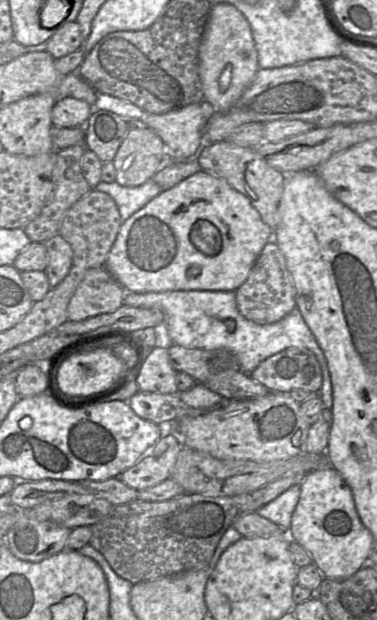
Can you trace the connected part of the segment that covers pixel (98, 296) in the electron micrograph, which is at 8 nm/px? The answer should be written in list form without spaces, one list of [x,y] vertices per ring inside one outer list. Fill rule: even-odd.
[[[105,266],[89,269],[72,296],[67,315],[70,321],[82,321],[104,313],[112,313],[124,302],[125,288]]]

